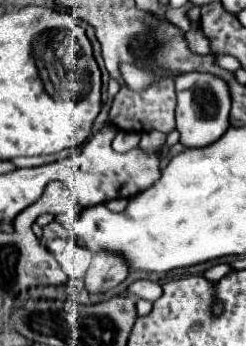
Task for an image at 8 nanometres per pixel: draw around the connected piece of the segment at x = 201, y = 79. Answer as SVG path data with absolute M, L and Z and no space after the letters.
M178 73L174 75L178 107L176 107L176 129L184 147L206 147L218 141L228 129L230 93L228 85L210 73Z

